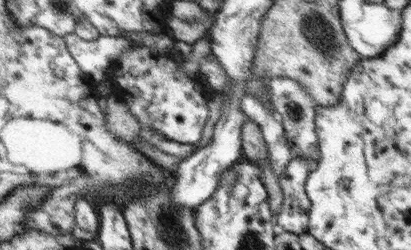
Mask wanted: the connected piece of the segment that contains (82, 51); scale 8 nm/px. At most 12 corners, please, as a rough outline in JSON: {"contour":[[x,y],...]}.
{"contour":[[74,31],[65,41],[78,68],[104,78],[127,49],[141,46],[121,36],[86,40]]}

